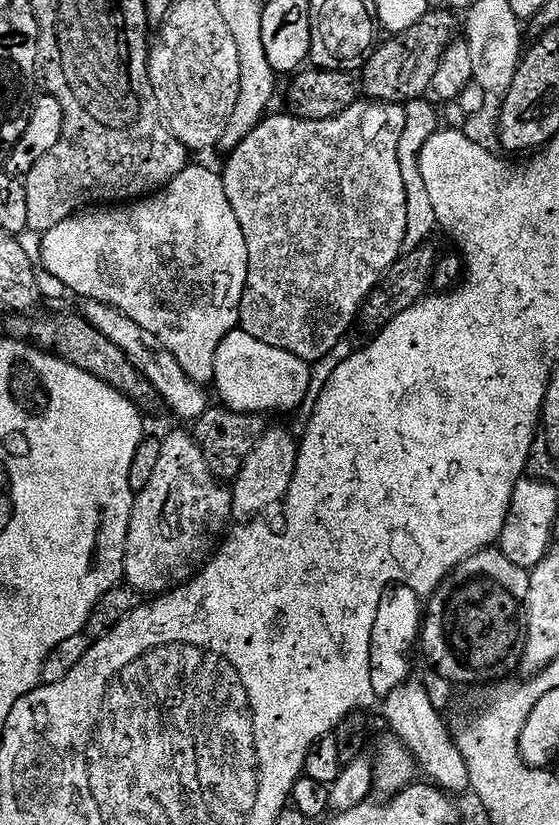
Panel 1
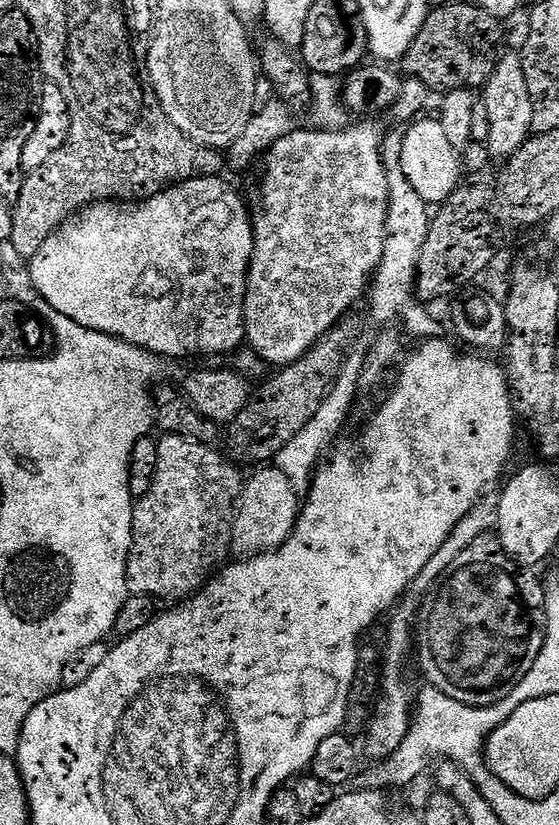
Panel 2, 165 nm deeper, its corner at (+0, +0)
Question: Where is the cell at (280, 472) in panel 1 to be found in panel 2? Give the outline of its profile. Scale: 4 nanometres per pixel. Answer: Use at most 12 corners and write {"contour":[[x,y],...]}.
{"contour":[[281,468],[247,477],[232,521],[237,557],[273,552],[302,507]]}

